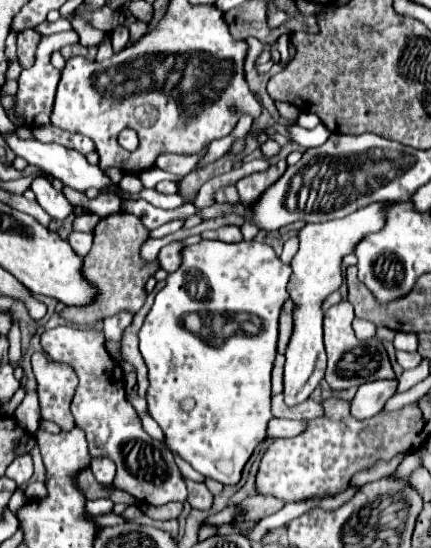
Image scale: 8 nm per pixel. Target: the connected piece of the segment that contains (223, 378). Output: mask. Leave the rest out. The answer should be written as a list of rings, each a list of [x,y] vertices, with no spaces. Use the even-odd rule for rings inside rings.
[[[201,241],[183,251],[181,267],[167,277],[167,285],[157,293],[155,303],[145,317],[139,331],[139,349],[149,369],[149,389],[147,403],[149,415],[161,427],[165,435],[165,445],[185,459],[203,477],[215,479],[223,485],[237,485],[243,467],[249,461],[255,447],[267,437],[267,423],[271,415],[271,367],[277,355],[277,321],[283,303],[289,299],[287,281],[291,269],[283,265],[275,251],[257,241],[223,243],[223,241]],[[187,313],[199,315],[233,315],[251,313],[261,319],[261,331],[257,335],[235,333],[227,337],[221,345],[209,345],[199,335],[183,327],[183,317]],[[193,399],[193,409],[183,411],[181,401]]]

